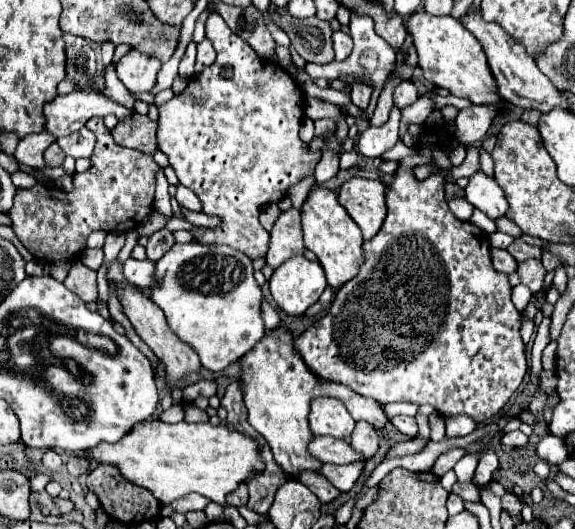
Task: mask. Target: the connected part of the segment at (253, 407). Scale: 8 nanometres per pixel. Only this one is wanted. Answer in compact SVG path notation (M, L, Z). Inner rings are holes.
M284 322L264 334L258 344L238 360L238 364L244 402L248 408L248 422L258 434L266 438L272 448L274 460L290 478L294 478L302 470L318 472L322 466L320 460L312 460L312 456L306 452L306 444L312 436L308 426L308 412L310 402L316 396L330 396L340 400L344 406L348 406L348 412L354 420L366 420L374 428L382 428L388 422L382 404L378 404L376 400L364 398L342 384L318 378L314 372L310 372L294 346L294 334L286 328Z

